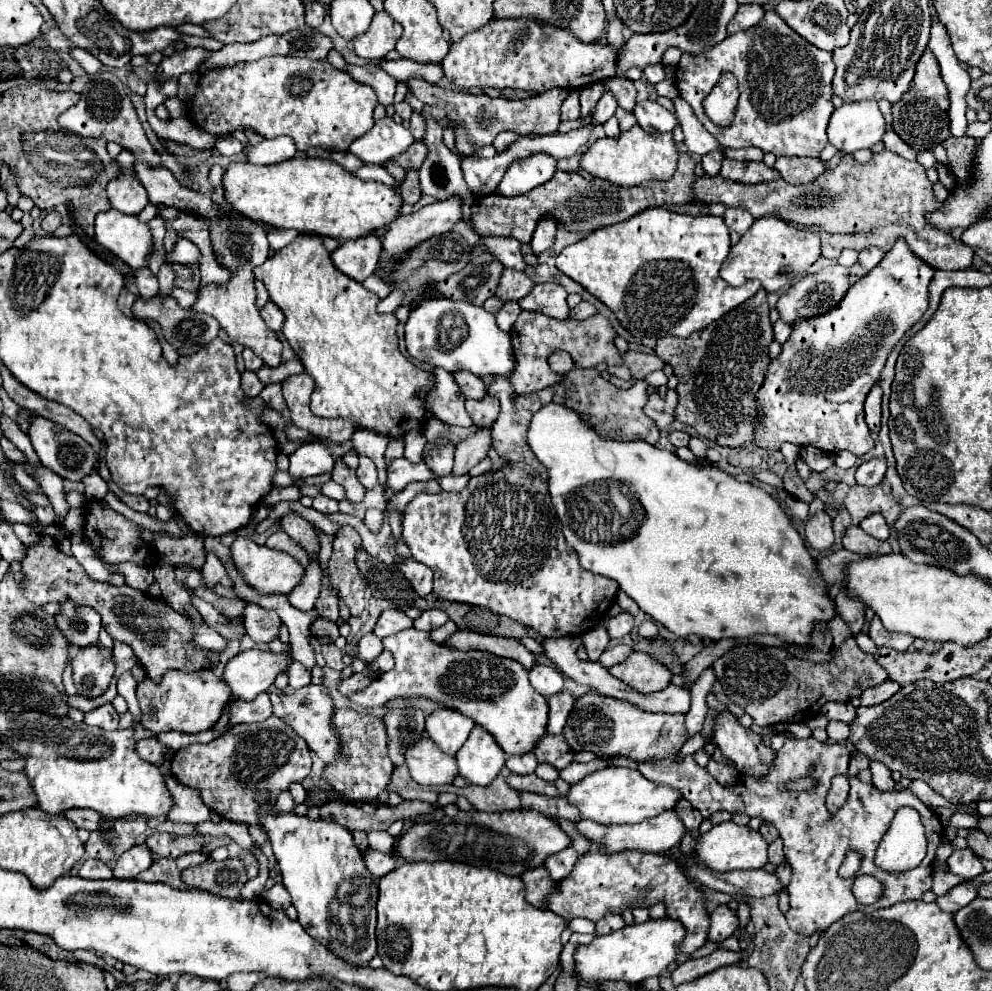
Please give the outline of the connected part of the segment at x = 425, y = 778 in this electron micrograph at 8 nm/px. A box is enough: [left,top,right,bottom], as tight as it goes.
[406,739,458,785]

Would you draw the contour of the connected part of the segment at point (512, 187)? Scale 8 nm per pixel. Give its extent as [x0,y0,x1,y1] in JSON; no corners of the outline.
[498,153,556,195]

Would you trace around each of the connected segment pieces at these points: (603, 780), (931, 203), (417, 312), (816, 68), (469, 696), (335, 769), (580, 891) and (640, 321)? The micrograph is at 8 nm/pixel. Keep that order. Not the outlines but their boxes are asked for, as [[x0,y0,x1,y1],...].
[[566,767,682,825],[694,149,974,269],[404,299,514,377],[674,11,834,157],[350,627,546,755],[324,709,392,803],[548,850,708,955],[556,207,760,337]]

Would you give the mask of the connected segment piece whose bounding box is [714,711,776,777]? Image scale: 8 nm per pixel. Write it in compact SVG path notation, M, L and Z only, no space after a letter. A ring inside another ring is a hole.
M716 713L714 717L714 743L722 755L736 765L742 775L766 777L770 765L774 765L776 751L762 743L762 737L738 725L736 717L728 713Z

